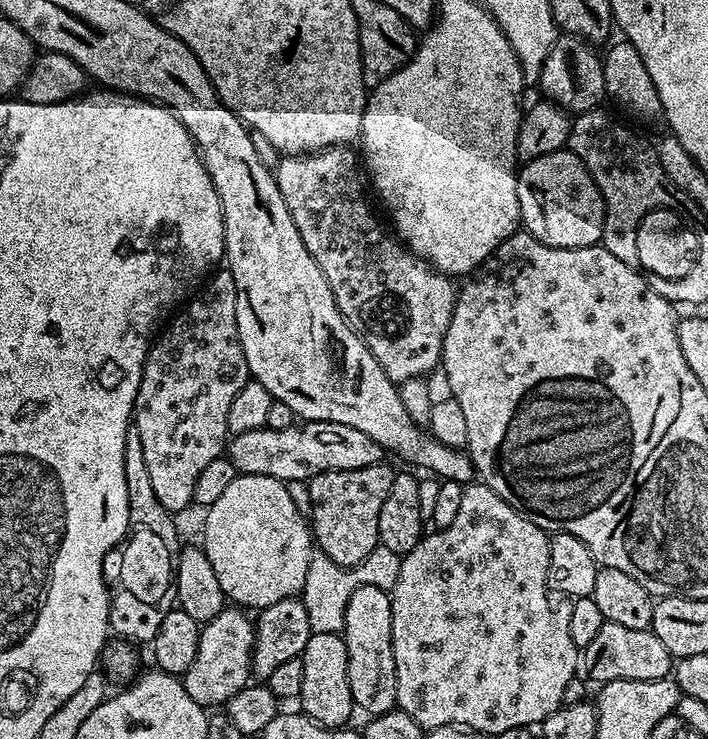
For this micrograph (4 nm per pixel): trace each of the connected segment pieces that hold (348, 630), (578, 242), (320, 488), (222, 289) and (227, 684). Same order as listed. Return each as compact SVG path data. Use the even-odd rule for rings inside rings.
M365 584L346 602L346 622L342 633L346 642L346 674L350 682L352 703L368 712L369 717L381 716L397 707L398 678L392 645L392 598L385 589Z
M567 150L542 154L519 169L518 206L523 227L551 248L585 248L604 239L604 199L586 166Z
M381 462L358 470L323 472L307 481L312 503L312 539L318 551L326 554L330 562L343 568L353 568L379 545L378 514L382 511L382 502L386 502L386 494L390 494L390 482L394 482L396 477L396 472L386 465Z
M216 270L207 277L203 288L204 293L193 295L155 337L136 395L134 426L142 442L146 470L158 502L173 514L193 503L198 474L210 462L221 459L230 439L226 426L230 405L250 379L246 354L242 354L238 338L238 290L234 278L226 270Z
M225 606L213 620L201 627L198 642L198 658L194 658L194 666L183 674L184 689L194 702L198 702L206 710L216 710L227 705L234 694L249 687L252 676L252 647L256 641L254 620L247 611L236 606Z

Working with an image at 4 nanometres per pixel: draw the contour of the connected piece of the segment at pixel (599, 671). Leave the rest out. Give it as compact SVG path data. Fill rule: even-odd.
M605 620L590 646L582 650L582 668L588 671L587 679L596 680L597 685L615 680L650 682L665 679L673 671L674 658L649 629L630 630L630 626L618 626L618 622Z

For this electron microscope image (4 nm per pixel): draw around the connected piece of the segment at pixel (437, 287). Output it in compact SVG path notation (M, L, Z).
M337 146L302 156L281 155L274 175L282 190L282 198L286 198L286 206L294 218L294 226L298 226L298 234L302 234L306 250L310 250L322 274L326 274L326 282L344 320L363 338L364 345L374 358L378 358L382 370L386 370L390 379L397 382L419 380L427 377L427 372L435 368L437 371L441 363L458 288L453 277L437 272L428 261L409 252L387 227L384 229L380 225L366 187L365 169L352 150L348 146Z

